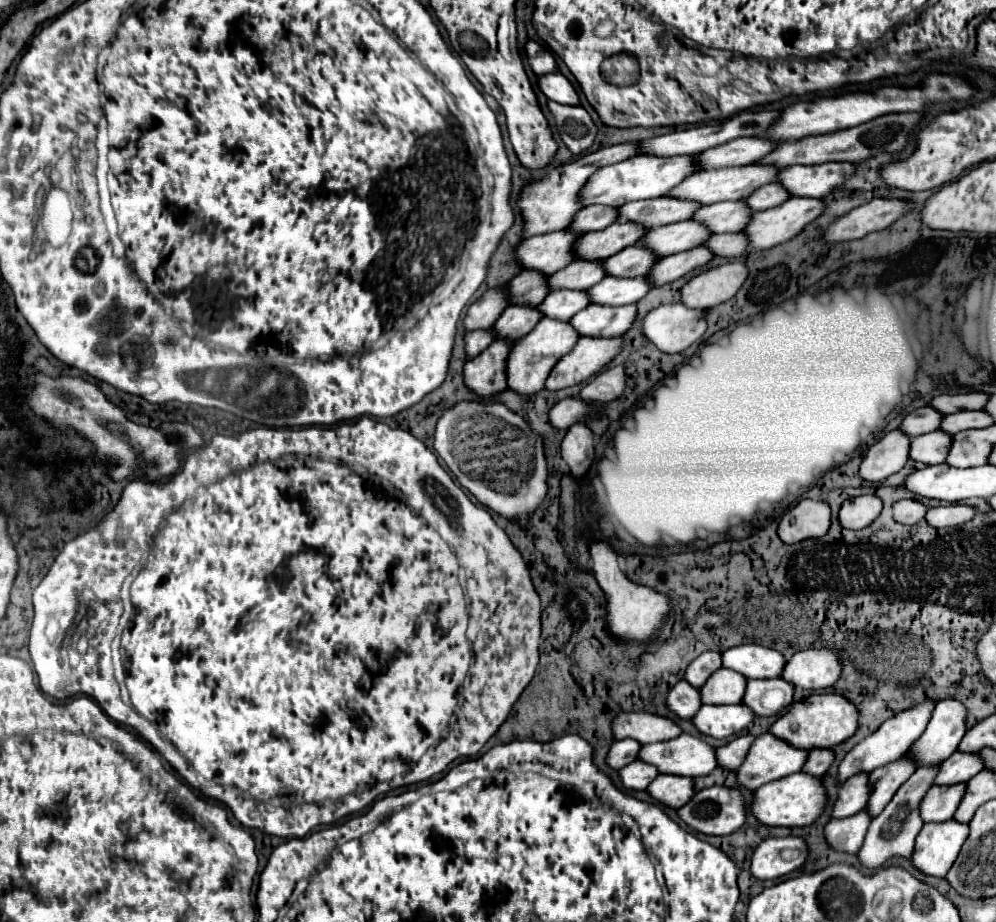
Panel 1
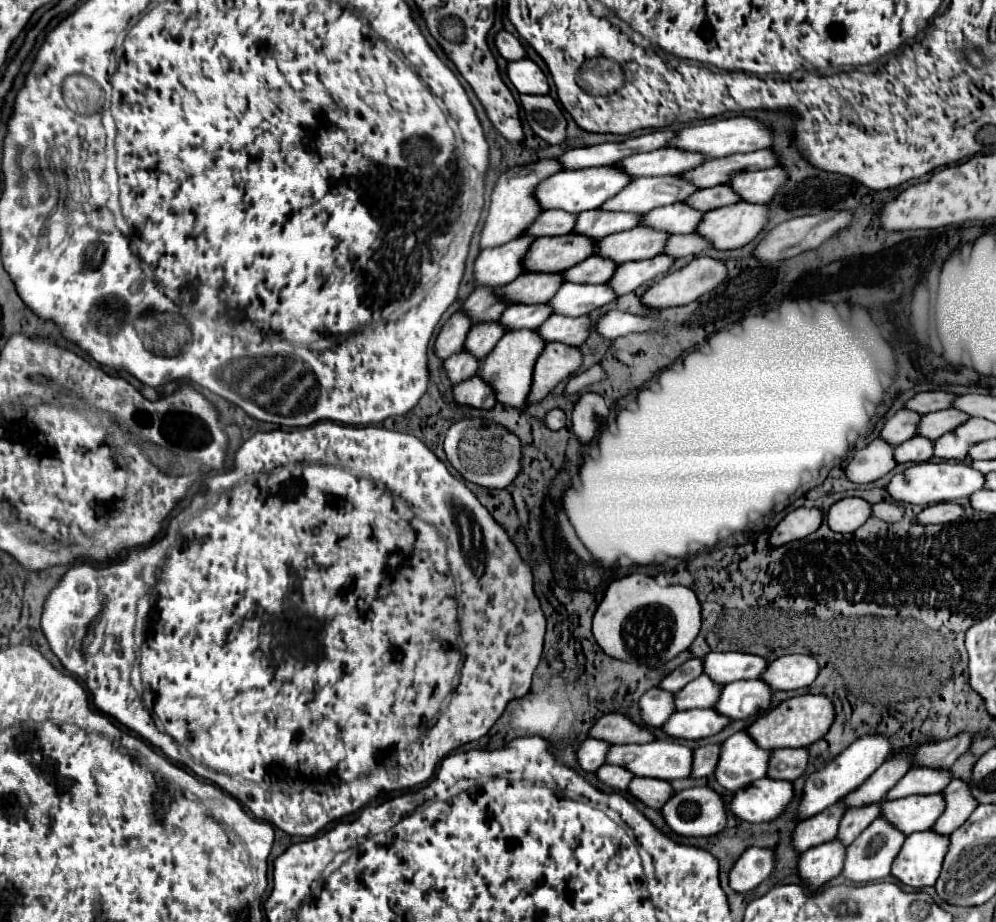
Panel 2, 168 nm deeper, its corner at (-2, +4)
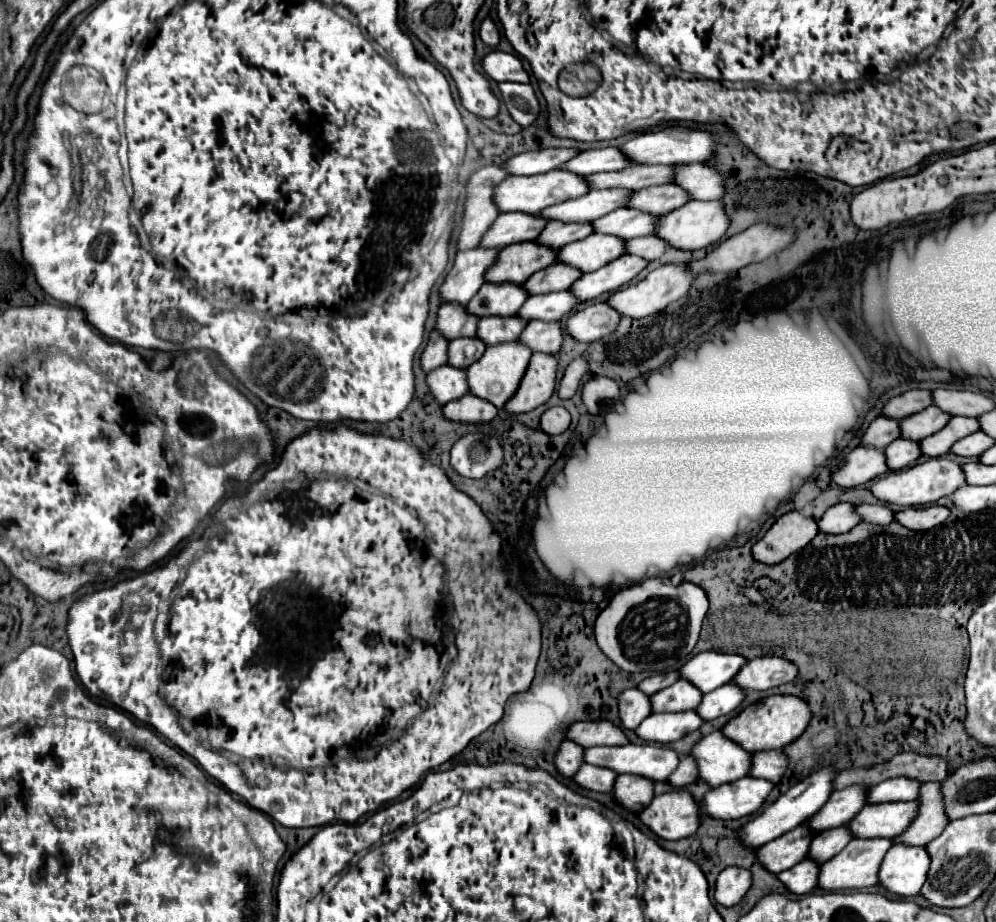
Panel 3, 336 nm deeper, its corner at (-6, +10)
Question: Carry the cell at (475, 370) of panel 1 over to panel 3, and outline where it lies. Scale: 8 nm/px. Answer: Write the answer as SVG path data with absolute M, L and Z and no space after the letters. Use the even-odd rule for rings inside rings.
M466 394L460 400L452 400L444 406L444 416L450 420L464 420L464 422L490 422L496 418L498 408L484 398L474 394Z

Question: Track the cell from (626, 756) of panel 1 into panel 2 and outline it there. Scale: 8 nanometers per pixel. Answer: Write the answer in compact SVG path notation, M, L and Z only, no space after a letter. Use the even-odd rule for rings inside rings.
M592 738L584 740L578 746L578 752L576 752L578 766L584 772L596 772L604 764L604 758L606 758L608 748L610 748L608 742L600 742L600 740L592 740Z

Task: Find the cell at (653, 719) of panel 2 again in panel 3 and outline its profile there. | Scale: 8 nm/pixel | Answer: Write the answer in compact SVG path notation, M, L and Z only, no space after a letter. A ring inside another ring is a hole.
M638 688L624 690L624 692L618 696L618 708L620 708L622 726L624 726L624 728L630 728L630 730L638 728L640 722L652 714L650 696L644 694L644 692L638 690Z

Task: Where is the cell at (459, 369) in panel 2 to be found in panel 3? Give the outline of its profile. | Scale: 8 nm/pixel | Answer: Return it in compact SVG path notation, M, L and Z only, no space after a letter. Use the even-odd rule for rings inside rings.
M444 364L432 372L428 372L428 386L436 396L438 404L448 404L448 400L456 400L468 392L466 368L454 368Z

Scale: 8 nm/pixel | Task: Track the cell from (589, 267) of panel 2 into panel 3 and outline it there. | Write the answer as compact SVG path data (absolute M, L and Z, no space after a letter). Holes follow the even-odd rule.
M552 264L536 274L532 274L524 286L530 288L530 294L546 294L546 292L558 292L558 290L568 290L582 272L570 264Z

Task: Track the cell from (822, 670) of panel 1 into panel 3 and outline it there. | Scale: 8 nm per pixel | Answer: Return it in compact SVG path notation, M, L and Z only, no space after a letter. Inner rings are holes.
M764 656L750 660L732 682L740 684L744 690L768 690L794 682L798 674L800 670L794 662L778 656Z

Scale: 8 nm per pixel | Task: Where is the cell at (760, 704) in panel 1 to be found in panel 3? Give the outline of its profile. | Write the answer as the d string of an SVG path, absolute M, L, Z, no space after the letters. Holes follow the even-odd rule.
M728 682L724 686L704 694L704 700L700 702L700 708L696 708L696 712L700 712L700 716L704 716L704 720L714 720L718 716L734 712L742 704L744 696L746 696L746 692L738 684Z

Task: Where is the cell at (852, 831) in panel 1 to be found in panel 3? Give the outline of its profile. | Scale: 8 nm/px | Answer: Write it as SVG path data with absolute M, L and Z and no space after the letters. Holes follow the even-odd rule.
M804 858L796 866L792 866L792 868L778 874L778 878L794 894L810 894L810 892L814 892L818 888L816 886L818 876L820 876L820 864L816 860L808 860L808 858Z

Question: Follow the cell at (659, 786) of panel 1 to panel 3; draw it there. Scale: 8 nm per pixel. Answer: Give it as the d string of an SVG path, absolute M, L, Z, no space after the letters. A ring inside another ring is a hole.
M622 774L614 784L614 798L632 812L642 812L654 798L654 780L634 774Z

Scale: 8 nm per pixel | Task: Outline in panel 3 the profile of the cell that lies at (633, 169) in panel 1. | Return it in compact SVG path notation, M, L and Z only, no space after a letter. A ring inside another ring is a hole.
M552 170L546 174L536 174L536 176L510 176L510 180L504 180L502 184L496 186L494 198L496 206L500 212L528 212L528 214L538 214L548 206L566 202L570 198L578 198L590 192L590 186L582 174L570 172L570 170Z

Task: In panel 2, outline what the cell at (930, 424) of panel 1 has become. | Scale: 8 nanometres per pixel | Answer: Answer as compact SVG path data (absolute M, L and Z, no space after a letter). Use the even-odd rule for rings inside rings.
M902 408L892 418L886 420L886 424L880 432L880 438L884 442L888 442L890 446L898 446L898 444L910 440L912 436L916 436L918 422L920 422L920 414Z

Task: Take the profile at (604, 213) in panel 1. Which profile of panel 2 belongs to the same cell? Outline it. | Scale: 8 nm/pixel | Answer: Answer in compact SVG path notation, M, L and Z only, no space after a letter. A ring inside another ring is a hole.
M546 210L540 212L540 218L536 218L536 222L528 226L528 230L524 230L524 236L562 236L574 228L574 222L576 214L568 214L564 210Z

